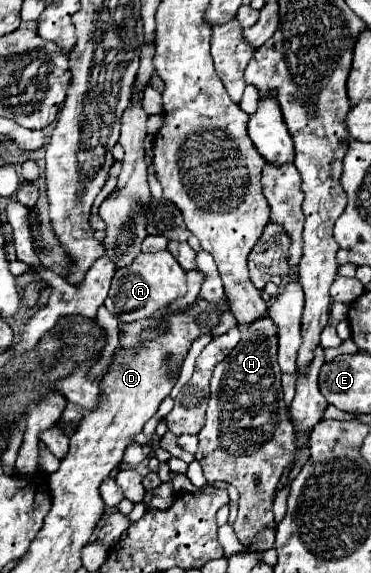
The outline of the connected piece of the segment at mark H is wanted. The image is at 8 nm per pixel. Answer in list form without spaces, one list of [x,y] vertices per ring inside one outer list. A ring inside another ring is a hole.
[[[269,316],[259,318],[257,322],[251,322],[247,328],[243,328],[239,344],[223,362],[215,366],[211,378],[211,398],[207,406],[207,422],[197,438],[199,450],[195,458],[201,462],[207,482],[213,484],[217,480],[225,480],[239,490],[239,512],[237,520],[233,522],[233,530],[239,542],[247,550],[257,552],[275,548],[275,518],[271,504],[285,468],[295,460],[297,436],[283,402],[281,370],[277,366],[277,326]]]

